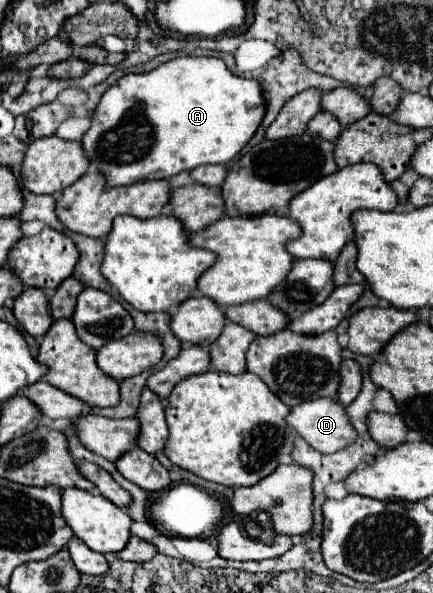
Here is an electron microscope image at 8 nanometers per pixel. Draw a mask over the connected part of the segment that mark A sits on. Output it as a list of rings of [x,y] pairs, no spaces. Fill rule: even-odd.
[[[177,57],[177,59],[171,59],[171,61],[155,67],[149,73],[129,73],[129,75],[121,77],[113,87],[109,87],[105,91],[105,95],[101,97],[101,103],[97,105],[97,109],[93,113],[91,129],[85,133],[81,143],[83,143],[83,149],[89,157],[89,161],[91,161],[91,167],[101,171],[107,177],[109,187],[133,185],[133,183],[139,183],[139,181],[147,181],[147,179],[169,179],[171,175],[177,175],[181,171],[191,171],[191,169],[205,165],[205,163],[227,163],[227,161],[231,161],[251,141],[251,137],[259,129],[265,113],[267,113],[265,91],[263,91],[261,83],[257,79],[245,79],[245,77],[235,75],[233,71],[227,69],[225,61],[217,59],[217,57]]]

